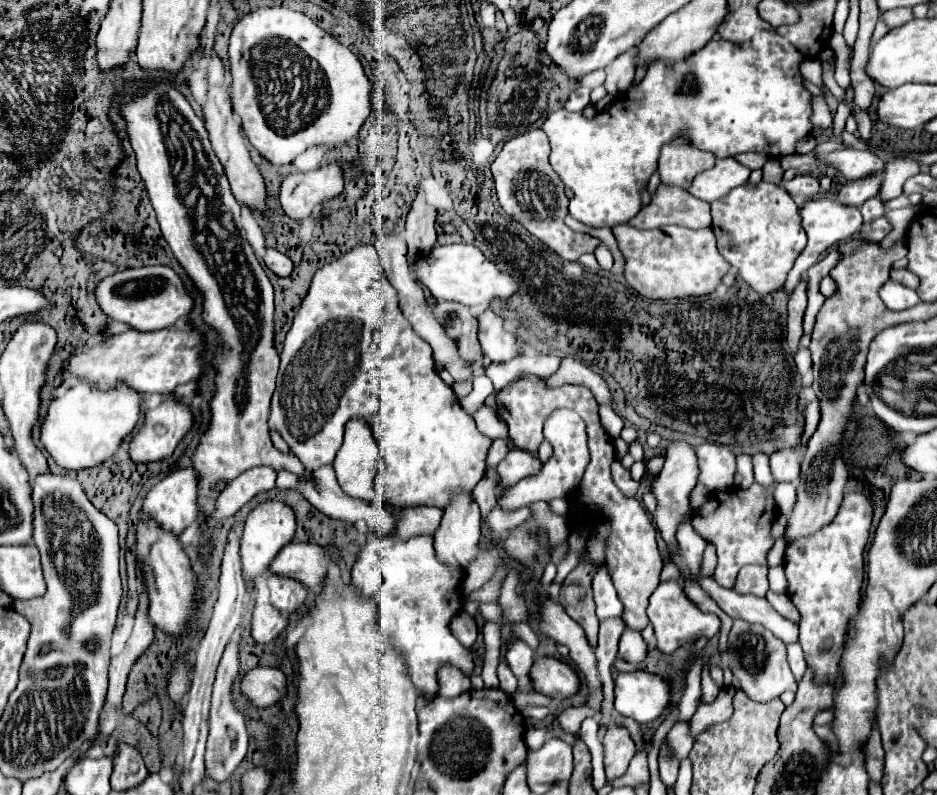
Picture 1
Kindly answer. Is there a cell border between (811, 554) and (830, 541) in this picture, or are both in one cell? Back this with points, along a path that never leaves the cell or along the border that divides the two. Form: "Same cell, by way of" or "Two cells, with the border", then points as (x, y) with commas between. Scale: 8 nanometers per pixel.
Same cell, by way of (816, 542)

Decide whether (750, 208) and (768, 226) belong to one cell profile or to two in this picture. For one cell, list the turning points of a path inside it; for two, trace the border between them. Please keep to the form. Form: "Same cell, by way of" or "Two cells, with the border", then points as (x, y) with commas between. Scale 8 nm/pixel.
Same cell, by way of (774, 222)

